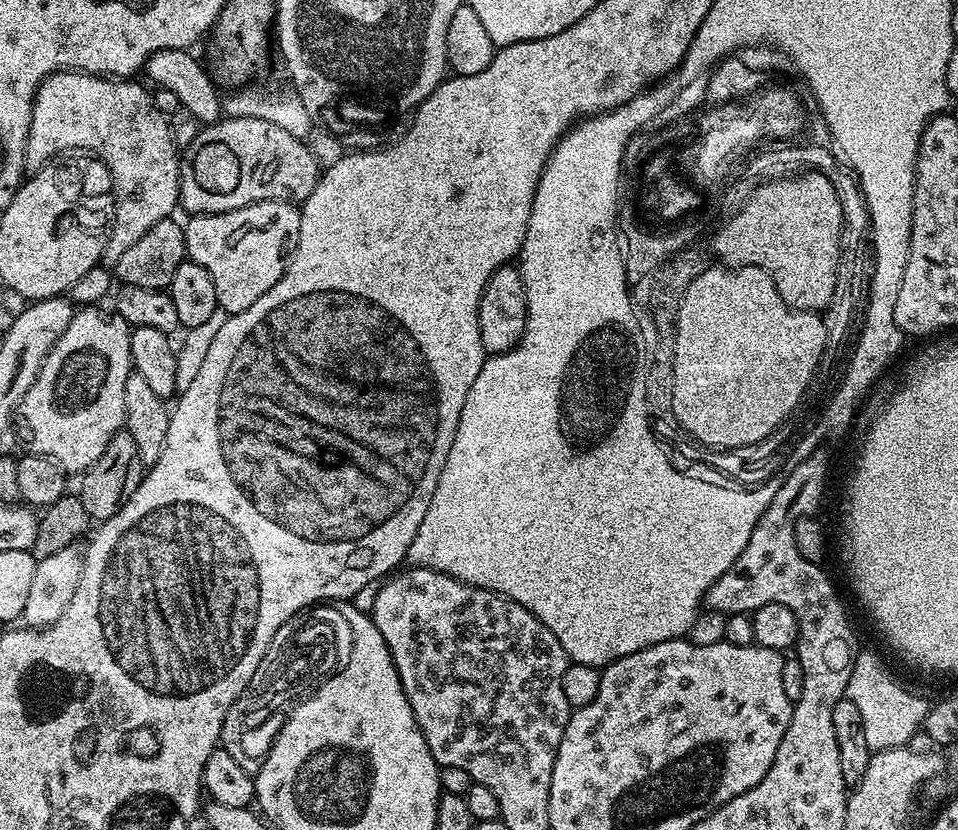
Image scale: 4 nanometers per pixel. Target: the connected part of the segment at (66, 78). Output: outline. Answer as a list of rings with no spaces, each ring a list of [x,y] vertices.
[[[55,72],[38,86],[32,103],[32,125],[26,146],[26,164],[29,169],[42,168],[61,154],[83,150],[103,160],[112,171],[112,179],[118,185],[118,207],[108,233],[108,244],[104,248],[103,263],[108,266],[115,266],[118,258],[122,258],[122,254],[126,254],[126,250],[130,250],[130,246],[134,246],[134,242],[138,242],[138,238],[142,238],[150,226],[169,219],[173,215],[172,211],[177,211],[180,199],[182,156],[172,137],[169,117],[158,110],[153,93],[147,92],[136,82],[132,78],[93,76],[91,72]]]

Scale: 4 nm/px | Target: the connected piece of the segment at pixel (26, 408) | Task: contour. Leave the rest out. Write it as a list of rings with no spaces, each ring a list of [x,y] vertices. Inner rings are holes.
[[[84,306],[75,313],[18,407],[18,420],[24,423],[24,436],[29,444],[27,447],[39,456],[49,456],[68,474],[87,472],[94,462],[98,462],[98,458],[102,458],[102,450],[110,446],[110,438],[114,438],[114,434],[124,428],[126,378],[134,371],[130,350],[132,334],[129,324],[121,316],[103,316],[100,311],[96,306]]]

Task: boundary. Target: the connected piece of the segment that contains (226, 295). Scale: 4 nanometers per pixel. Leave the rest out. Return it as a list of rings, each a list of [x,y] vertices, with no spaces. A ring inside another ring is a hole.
[[[263,200],[238,210],[192,216],[189,221],[183,225],[187,259],[206,266],[206,274],[214,278],[217,305],[229,314],[254,306],[278,283],[298,246],[300,208],[286,200]]]

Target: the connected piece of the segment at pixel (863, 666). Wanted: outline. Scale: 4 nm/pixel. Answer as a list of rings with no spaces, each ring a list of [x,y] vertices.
[[[857,651],[856,661],[850,670],[850,682],[846,697],[854,702],[855,708],[862,714],[862,727],[865,731],[866,744],[871,753],[882,750],[894,750],[911,745],[916,731],[924,727],[924,720],[930,709],[929,701],[923,700],[919,691],[912,696],[901,692],[896,684],[889,680],[879,651]]]

